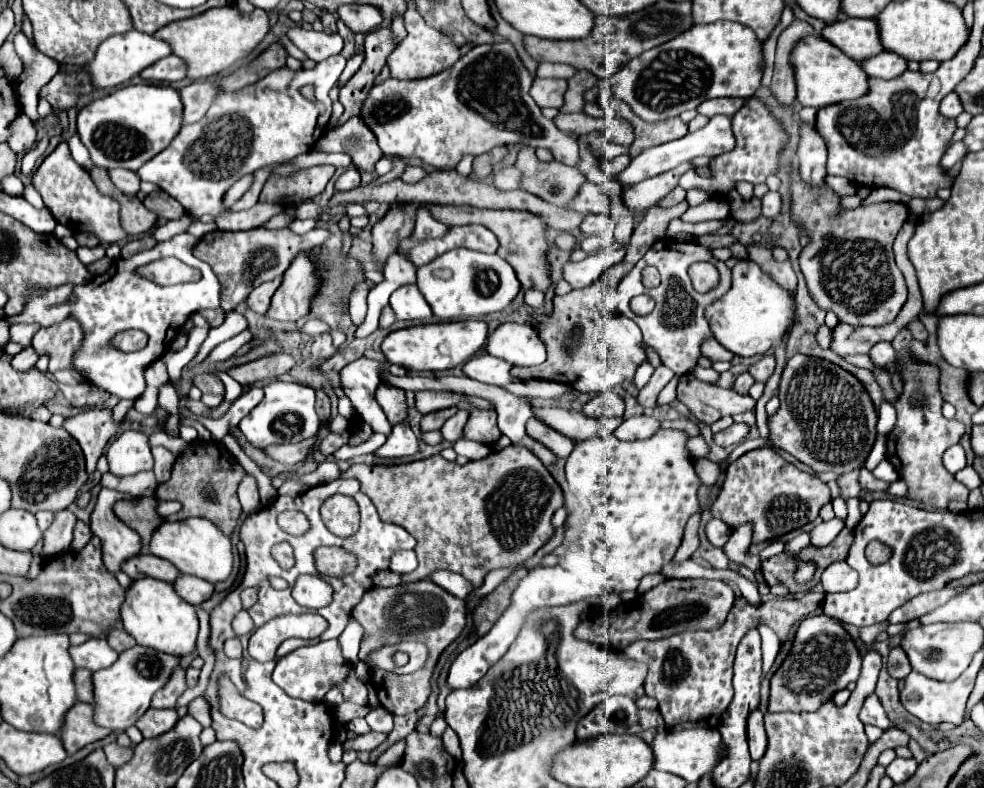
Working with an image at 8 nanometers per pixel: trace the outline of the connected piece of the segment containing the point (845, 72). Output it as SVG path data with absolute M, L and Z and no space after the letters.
M810 36L796 46L792 52L794 56L794 66L796 66L796 86L798 86L798 102L802 106L812 106L812 108L826 108L830 104L838 104L842 100L858 100L864 94L868 94L868 74L864 72L862 64L846 56L840 48L824 40L822 36Z

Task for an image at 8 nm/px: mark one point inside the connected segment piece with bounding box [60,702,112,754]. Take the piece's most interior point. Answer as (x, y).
(80, 729)

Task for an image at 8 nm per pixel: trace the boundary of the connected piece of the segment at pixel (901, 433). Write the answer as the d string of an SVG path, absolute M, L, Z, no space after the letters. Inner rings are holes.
M908 356L902 360L904 364L904 390L896 400L894 408L898 412L898 420L894 430L888 434L886 442L886 458L894 464L900 474L900 480L908 486L908 498L934 506L938 510L946 510L950 502L968 502L968 488L960 484L943 466L942 456L950 446L960 442L964 434L964 424L958 420L946 420L942 416L942 396L938 392L938 368L928 364L916 364Z

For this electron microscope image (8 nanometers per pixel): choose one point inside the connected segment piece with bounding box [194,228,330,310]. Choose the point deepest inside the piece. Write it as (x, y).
(242, 260)

